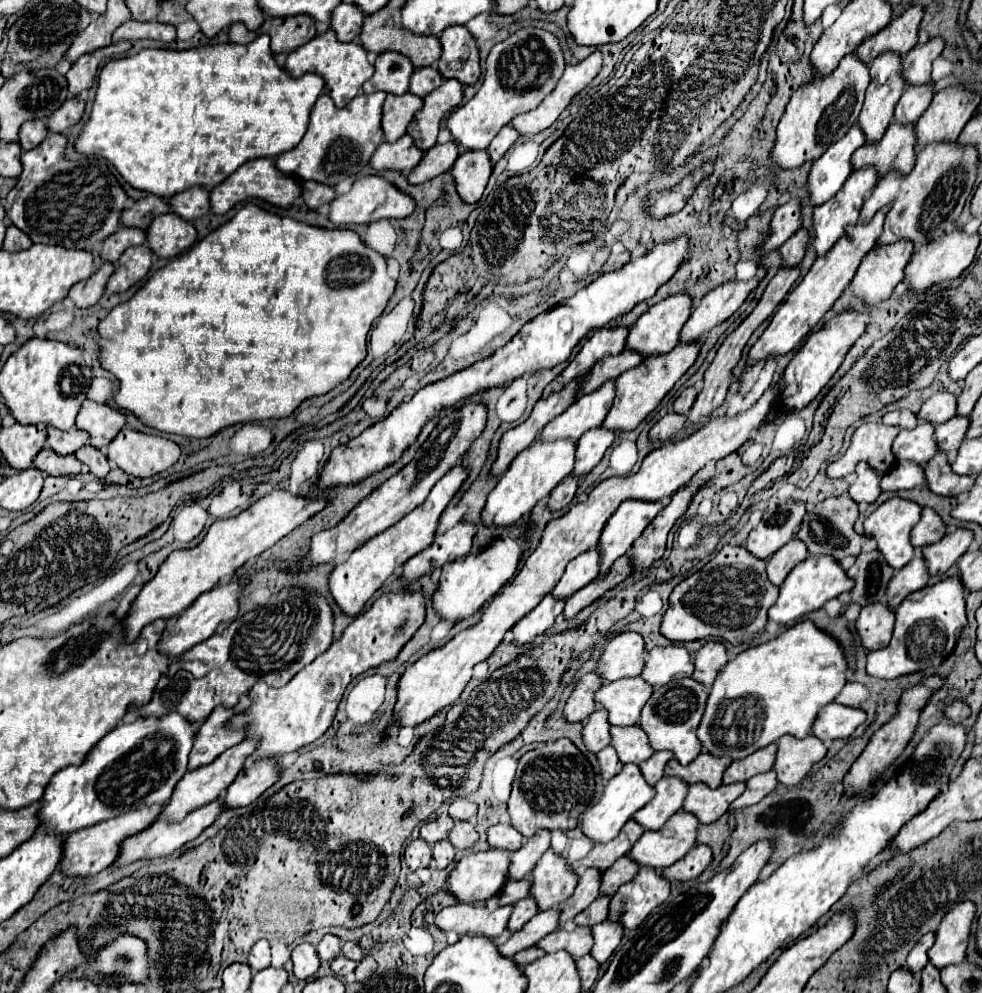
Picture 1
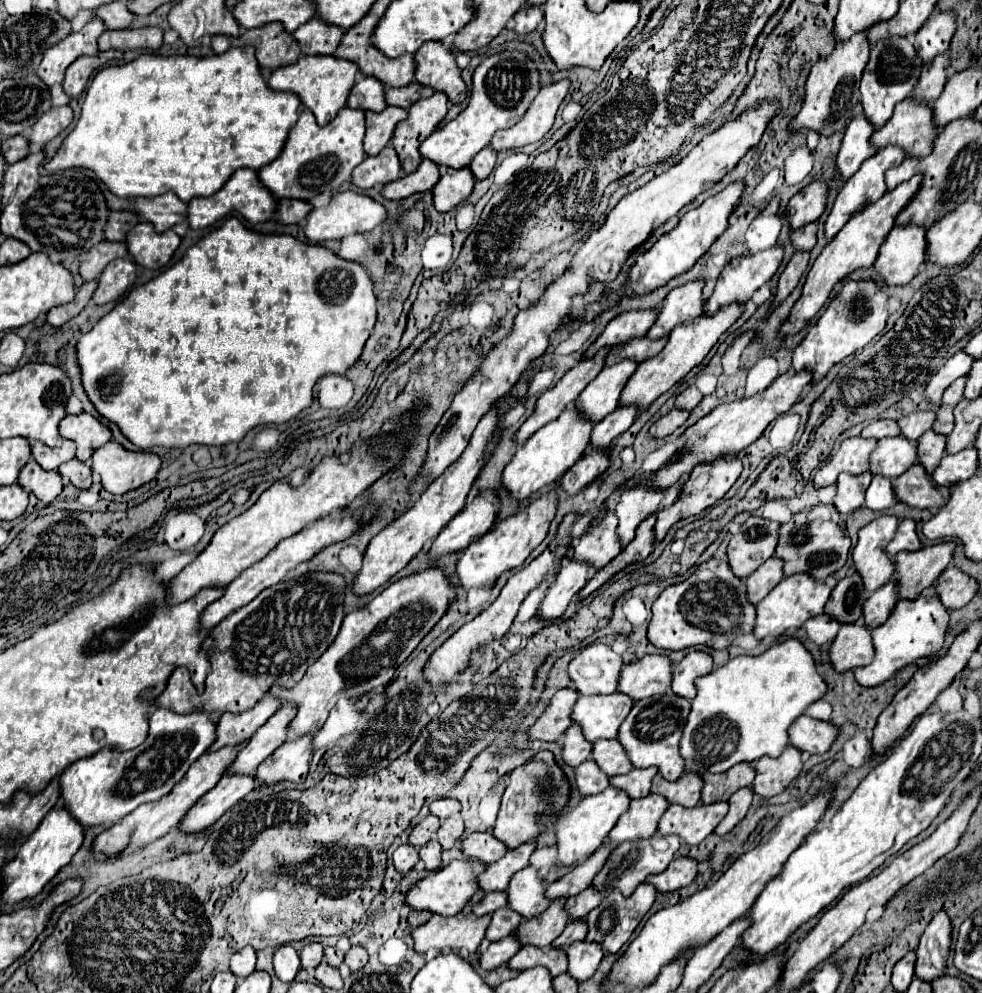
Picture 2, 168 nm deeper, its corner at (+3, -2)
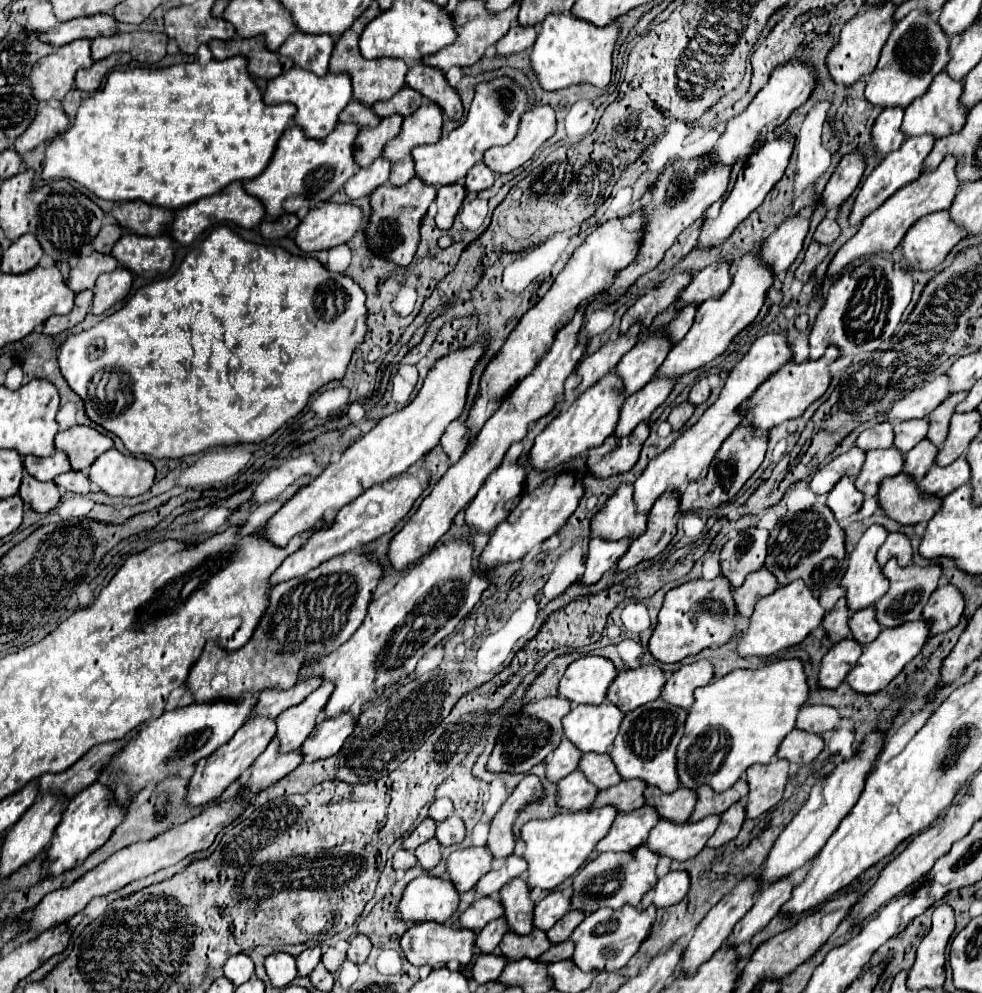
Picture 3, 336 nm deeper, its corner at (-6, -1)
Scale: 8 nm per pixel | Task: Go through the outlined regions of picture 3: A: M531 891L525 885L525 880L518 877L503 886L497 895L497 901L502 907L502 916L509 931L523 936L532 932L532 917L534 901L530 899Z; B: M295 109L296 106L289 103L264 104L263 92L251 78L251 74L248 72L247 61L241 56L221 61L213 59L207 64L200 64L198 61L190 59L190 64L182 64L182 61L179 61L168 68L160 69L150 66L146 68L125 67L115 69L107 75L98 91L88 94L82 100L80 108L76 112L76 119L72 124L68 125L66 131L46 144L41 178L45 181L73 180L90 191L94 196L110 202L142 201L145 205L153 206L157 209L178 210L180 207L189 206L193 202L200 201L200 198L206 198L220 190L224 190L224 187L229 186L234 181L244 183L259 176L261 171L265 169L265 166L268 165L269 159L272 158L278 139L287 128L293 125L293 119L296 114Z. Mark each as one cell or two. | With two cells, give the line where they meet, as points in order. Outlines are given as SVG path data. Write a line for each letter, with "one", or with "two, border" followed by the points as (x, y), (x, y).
A: one
B: one

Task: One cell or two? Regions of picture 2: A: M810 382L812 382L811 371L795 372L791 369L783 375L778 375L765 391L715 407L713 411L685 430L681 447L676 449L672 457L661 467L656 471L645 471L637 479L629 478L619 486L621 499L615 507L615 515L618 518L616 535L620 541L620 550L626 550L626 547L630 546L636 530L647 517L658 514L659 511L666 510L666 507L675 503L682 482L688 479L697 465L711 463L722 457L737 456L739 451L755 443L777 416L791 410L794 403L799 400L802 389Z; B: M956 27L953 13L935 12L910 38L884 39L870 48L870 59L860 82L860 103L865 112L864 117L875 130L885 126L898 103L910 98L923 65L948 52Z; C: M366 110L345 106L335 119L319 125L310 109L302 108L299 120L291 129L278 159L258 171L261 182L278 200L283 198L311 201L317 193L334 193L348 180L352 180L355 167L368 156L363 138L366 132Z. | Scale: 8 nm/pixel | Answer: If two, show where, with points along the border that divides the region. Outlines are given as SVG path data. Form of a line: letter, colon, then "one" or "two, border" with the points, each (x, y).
A: two, border (681, 482), (676, 482), (662, 489), (653, 489), (643, 484), (638, 484), (621, 491)
B: two, border (911, 37), (915, 53), (924, 63)
C: one

